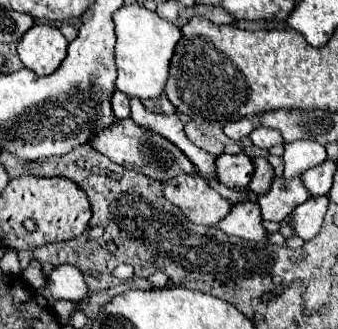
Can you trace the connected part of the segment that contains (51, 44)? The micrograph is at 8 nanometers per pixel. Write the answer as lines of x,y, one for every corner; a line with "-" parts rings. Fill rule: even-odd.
33,25
19,41
17,53
23,65
37,75
53,73
67,55
67,39
53,25

